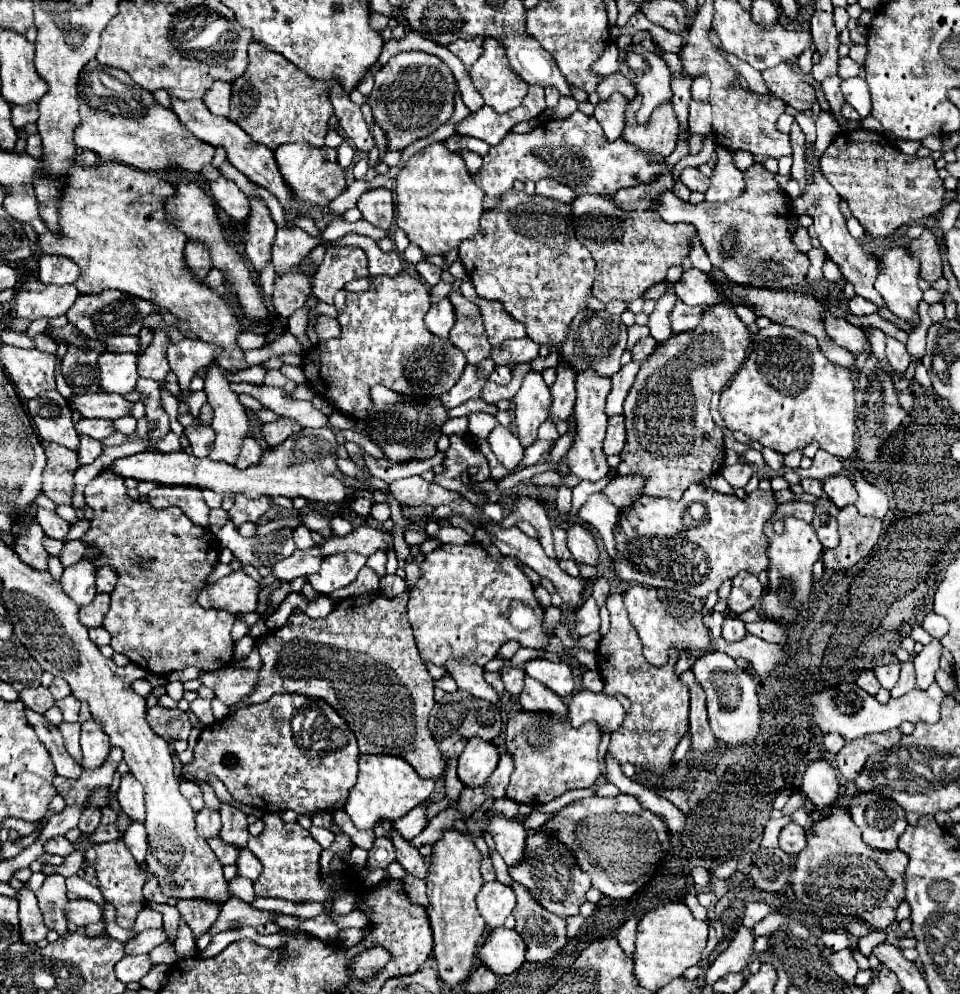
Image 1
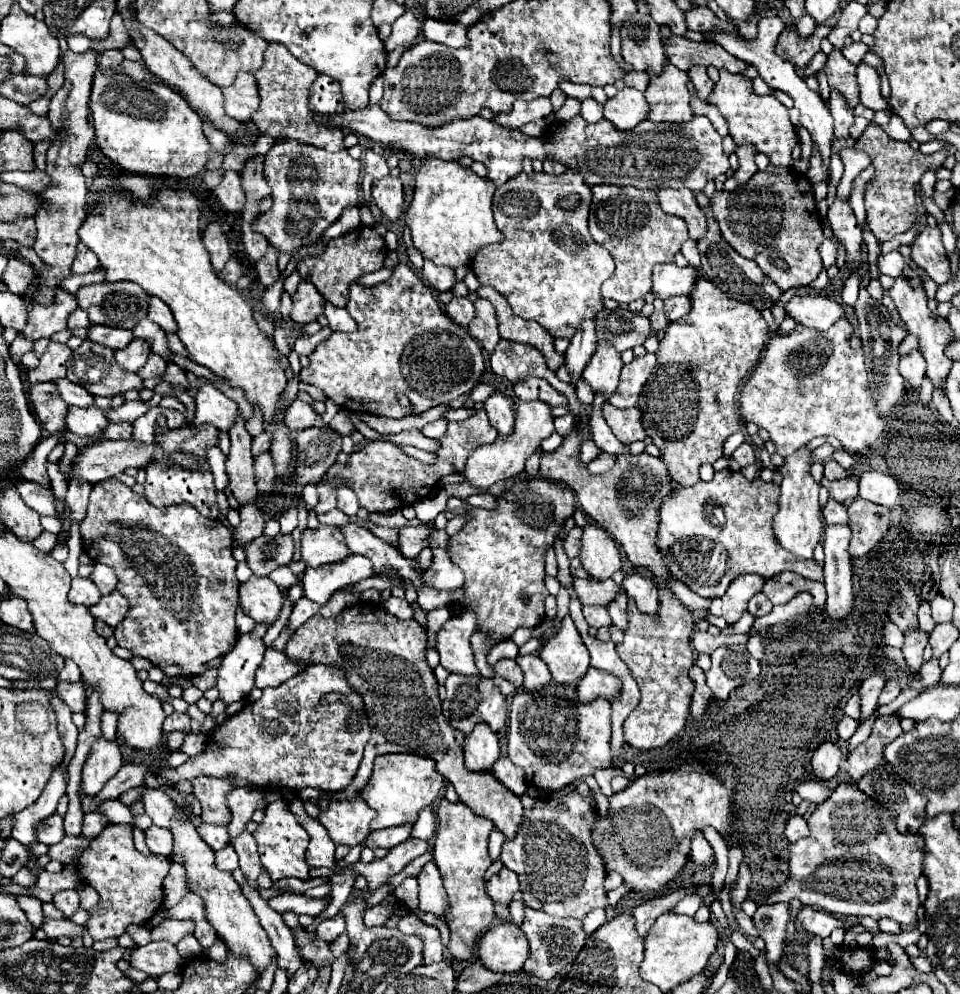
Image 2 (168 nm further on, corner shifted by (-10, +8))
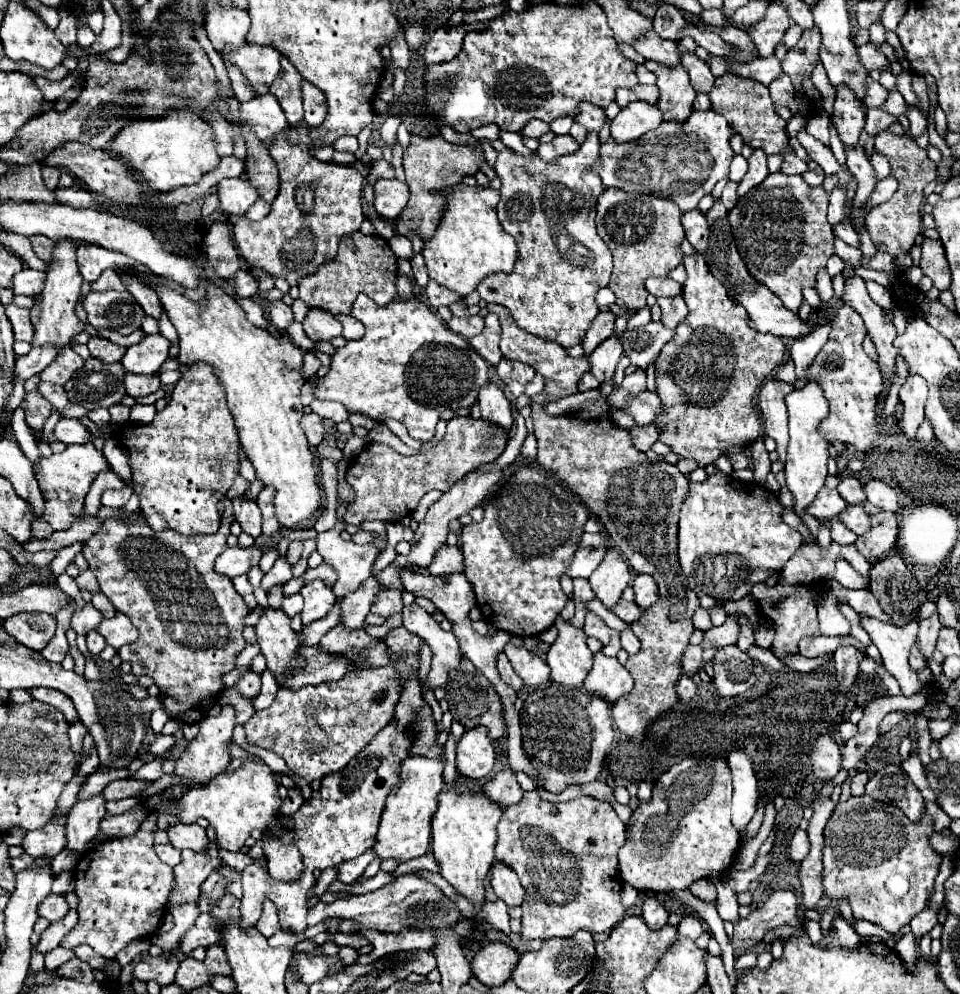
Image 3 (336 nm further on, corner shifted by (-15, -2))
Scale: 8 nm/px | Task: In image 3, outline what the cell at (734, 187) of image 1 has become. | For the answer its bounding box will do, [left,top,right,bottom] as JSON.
[737,149,769,195]

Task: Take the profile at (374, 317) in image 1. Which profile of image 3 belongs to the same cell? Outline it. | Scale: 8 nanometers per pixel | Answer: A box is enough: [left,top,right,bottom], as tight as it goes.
[309,295,489,443]

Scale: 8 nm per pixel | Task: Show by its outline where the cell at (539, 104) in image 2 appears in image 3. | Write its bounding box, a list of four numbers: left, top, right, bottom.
[521,119,549,139]

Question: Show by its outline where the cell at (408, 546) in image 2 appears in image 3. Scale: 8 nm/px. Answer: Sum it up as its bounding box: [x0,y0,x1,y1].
[427,545,463,575]

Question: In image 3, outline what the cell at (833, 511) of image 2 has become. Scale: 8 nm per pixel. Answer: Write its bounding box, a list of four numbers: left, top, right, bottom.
[839,505,871,535]

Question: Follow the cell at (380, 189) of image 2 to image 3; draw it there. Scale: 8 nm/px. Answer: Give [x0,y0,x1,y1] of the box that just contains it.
[373,179,409,219]

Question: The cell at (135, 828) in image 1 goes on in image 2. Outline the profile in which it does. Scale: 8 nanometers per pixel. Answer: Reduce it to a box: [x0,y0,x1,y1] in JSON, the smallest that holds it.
[144,825,174,857]

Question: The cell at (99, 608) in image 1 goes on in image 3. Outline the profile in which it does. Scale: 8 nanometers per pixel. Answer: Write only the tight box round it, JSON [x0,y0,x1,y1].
[97,611,139,649]

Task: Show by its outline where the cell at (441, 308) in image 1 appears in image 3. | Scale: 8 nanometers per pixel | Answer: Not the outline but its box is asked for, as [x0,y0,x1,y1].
[449,315,483,339]

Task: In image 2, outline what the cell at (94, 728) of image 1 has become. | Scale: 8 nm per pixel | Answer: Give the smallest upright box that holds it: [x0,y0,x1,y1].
[80,739,122,797]

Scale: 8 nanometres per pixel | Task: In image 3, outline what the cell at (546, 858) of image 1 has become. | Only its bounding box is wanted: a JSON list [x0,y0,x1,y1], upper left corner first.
[495,791,625,939]

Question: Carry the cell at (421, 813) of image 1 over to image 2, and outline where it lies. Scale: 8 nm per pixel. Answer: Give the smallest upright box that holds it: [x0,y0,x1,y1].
[364,825,412,849]

